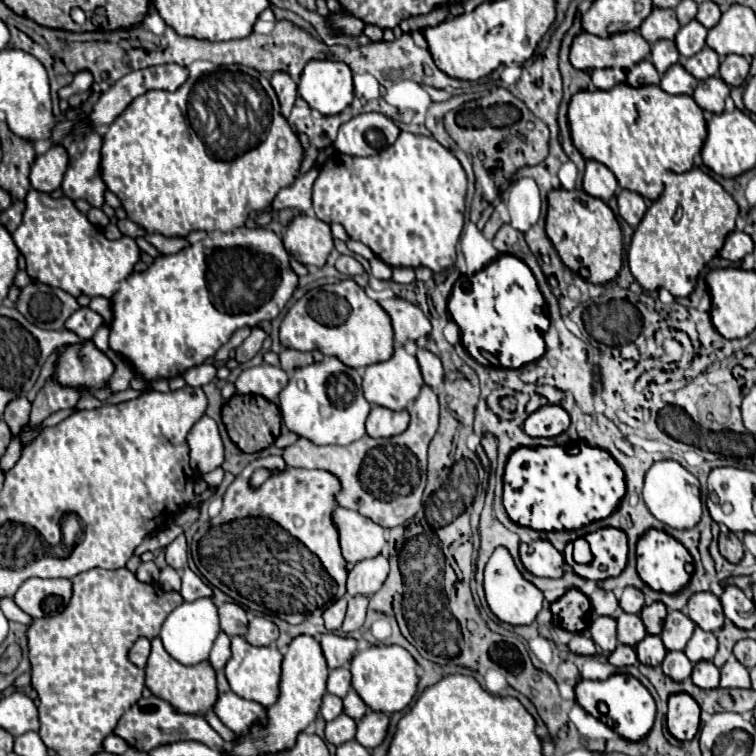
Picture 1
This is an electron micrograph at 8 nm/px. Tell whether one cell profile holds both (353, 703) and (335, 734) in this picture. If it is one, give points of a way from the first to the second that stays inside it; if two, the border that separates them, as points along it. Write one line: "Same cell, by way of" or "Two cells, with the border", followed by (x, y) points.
Two cells, with the border (343, 713), (347, 714), (350, 718), (353, 718), (357, 723)

